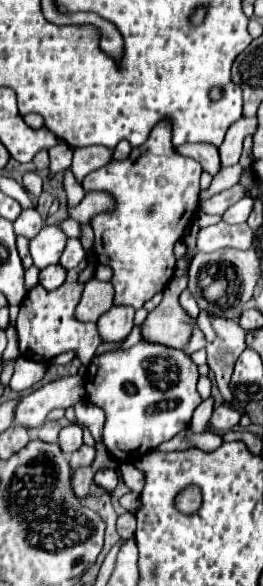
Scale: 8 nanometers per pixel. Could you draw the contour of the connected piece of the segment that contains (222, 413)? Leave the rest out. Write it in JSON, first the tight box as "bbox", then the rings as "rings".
{"bbox":[210,404,242,432],"rings":[[[224,404],[224,406],[214,408],[212,418],[210,418],[210,426],[212,426],[212,428],[216,428],[216,430],[226,432],[226,430],[232,430],[234,426],[238,426],[240,418],[242,418],[242,412],[240,412],[240,410],[230,408],[230,406],[226,406],[226,404]]]}

